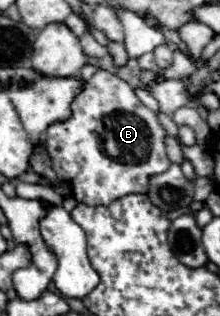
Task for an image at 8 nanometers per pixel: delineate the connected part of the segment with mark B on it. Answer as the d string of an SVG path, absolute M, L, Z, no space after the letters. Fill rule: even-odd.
M97 71L75 97L71 119L47 129L45 147L55 173L71 185L75 201L109 205L129 193L147 193L149 177L169 169L165 137L155 111L145 107L133 87L109 71Z

